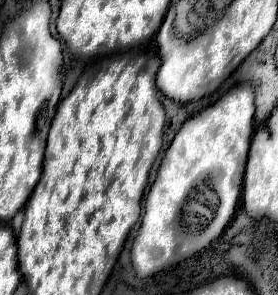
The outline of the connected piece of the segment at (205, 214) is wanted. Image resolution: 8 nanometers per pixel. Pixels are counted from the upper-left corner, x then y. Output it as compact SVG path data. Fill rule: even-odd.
M249 81L239 83L231 87L223 97L219 97L213 105L189 117L177 131L175 139L171 141L161 161L157 179L145 197L145 213L141 217L141 227L131 249L133 269L137 277L149 277L209 247L211 241L215 241L223 233L223 229L235 215L237 201L241 195L241 185L243 185L247 151L253 135L253 113L255 113L253 97L255 97L253 85Z

